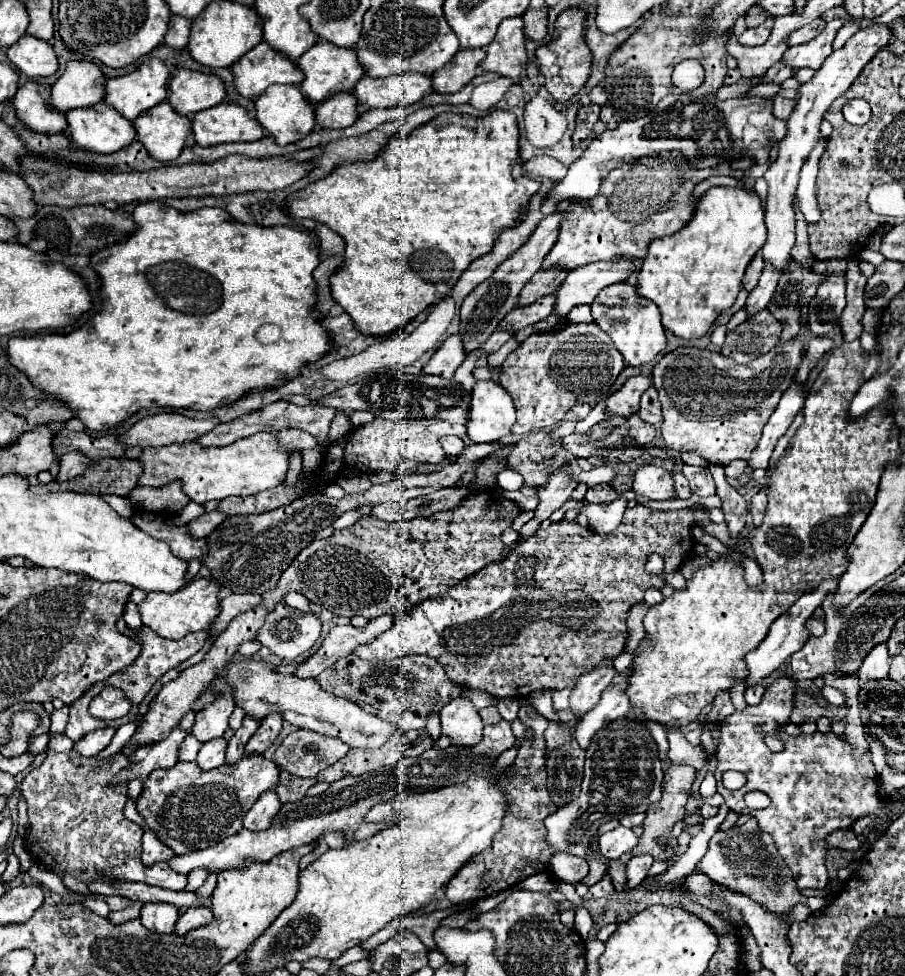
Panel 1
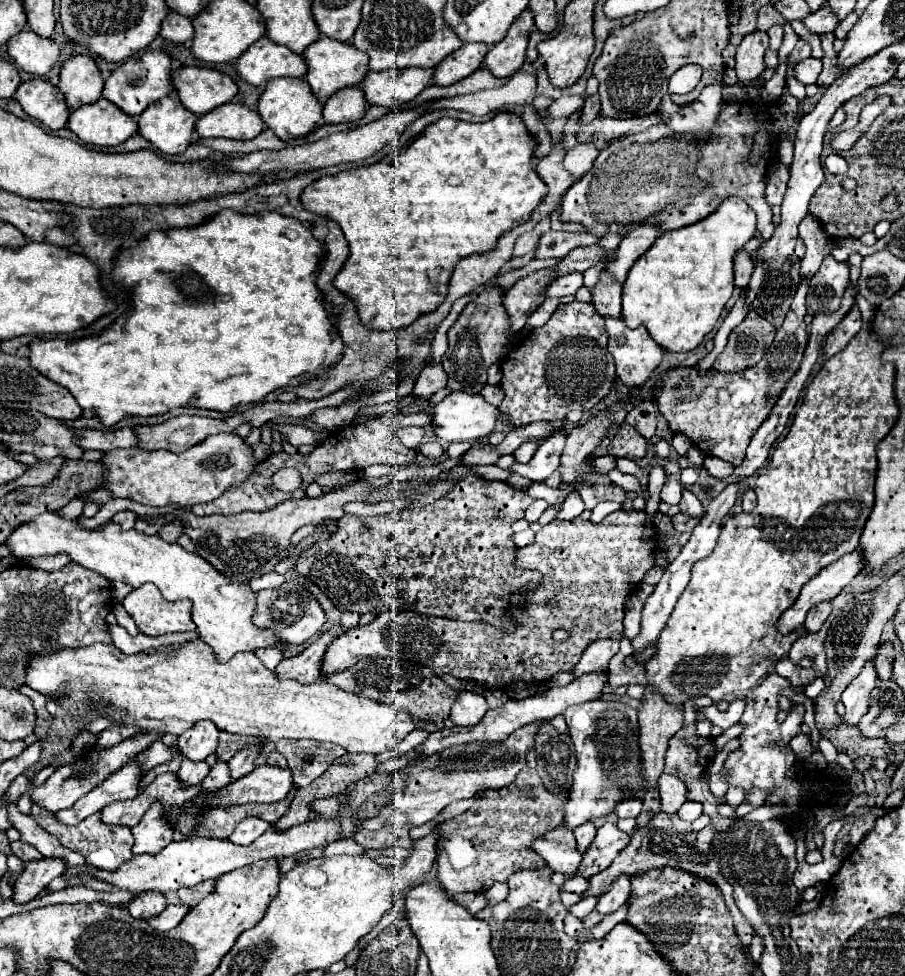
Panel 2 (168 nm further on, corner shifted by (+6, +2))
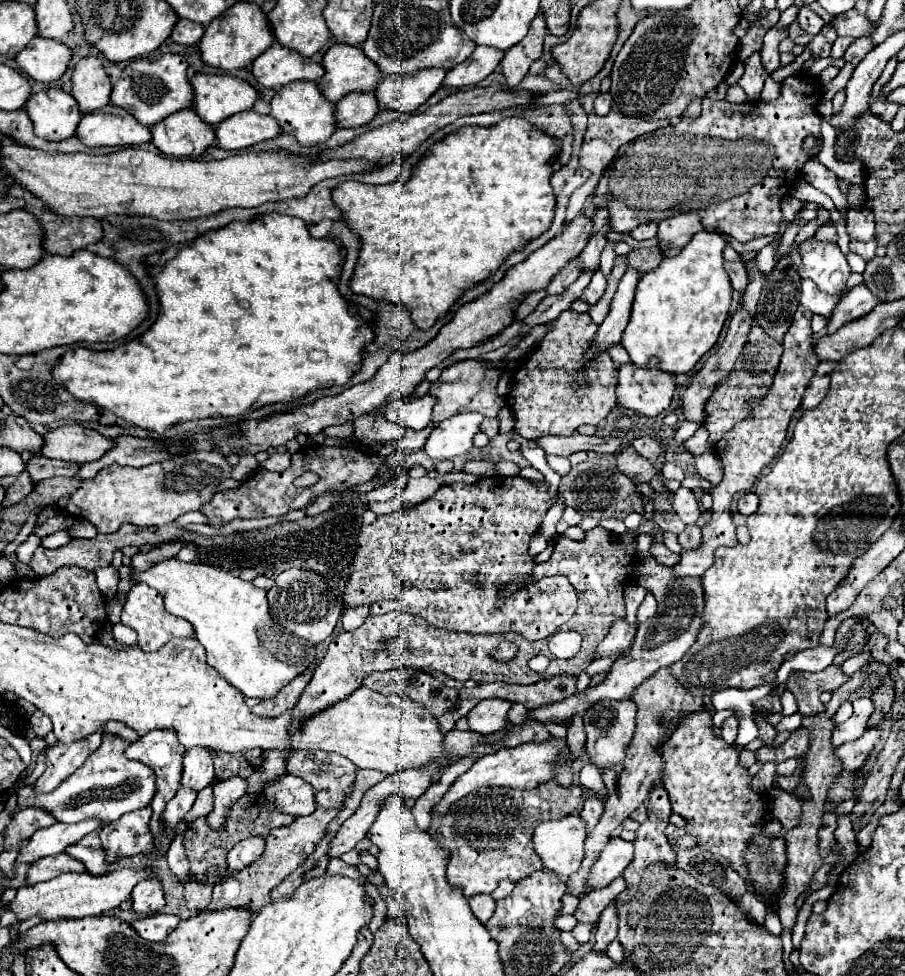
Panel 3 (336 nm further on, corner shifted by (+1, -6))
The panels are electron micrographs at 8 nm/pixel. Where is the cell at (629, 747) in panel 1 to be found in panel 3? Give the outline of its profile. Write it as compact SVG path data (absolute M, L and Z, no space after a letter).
M601 700L601 704L593 704L589 712L585 712L585 734L587 734L587 754L591 758L591 764L595 764L599 770L619 764L625 758L625 744L631 742L635 732L635 714L637 706L629 700Z

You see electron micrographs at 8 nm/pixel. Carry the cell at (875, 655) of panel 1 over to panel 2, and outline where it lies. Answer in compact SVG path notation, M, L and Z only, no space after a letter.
M872 660L864 666L864 670L860 672L860 676L848 685L844 694L842 694L842 702L846 706L846 714L842 716L842 720L846 724L858 724L858 720L862 718L862 714L868 710L868 702L870 702L870 692L876 686L876 668L872 664Z

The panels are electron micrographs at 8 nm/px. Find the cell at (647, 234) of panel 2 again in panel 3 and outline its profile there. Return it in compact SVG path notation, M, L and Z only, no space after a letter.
M695 212L689 214L677 214L669 216L659 222L659 240L663 246L683 248L697 232L703 230L703 224Z

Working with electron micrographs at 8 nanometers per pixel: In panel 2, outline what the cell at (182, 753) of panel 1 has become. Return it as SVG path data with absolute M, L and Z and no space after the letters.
M156 740L148 750L144 750L136 760L142 764L144 772L148 772L150 768L170 762L180 754L180 750L176 746L166 746L162 740Z

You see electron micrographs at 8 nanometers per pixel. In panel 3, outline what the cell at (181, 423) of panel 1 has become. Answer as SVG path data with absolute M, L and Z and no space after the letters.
M69 424L43 434L41 452L37 454L51 460L85 464L99 460L111 446L113 442L99 432L79 424Z

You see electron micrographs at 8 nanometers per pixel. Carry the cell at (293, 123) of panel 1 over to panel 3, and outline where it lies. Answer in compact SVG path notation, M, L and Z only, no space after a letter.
M291 82L283 90L279 90L271 100L271 116L279 122L281 132L293 134L299 144L313 146L325 142L333 130L337 128L335 122L335 104L325 100L317 82Z

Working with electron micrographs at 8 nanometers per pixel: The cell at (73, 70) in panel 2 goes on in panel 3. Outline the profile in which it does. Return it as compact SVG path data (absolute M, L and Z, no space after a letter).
M81 58L71 76L73 96L79 104L81 114L91 114L109 104L111 82L103 70L101 60Z

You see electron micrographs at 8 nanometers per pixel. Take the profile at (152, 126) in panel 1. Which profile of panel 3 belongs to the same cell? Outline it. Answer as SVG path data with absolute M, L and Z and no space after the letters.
M179 110L151 128L153 144L165 156L199 156L215 144L215 130L193 110Z

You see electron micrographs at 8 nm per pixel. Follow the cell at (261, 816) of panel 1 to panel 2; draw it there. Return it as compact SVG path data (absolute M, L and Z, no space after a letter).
M250 816L248 820L242 820L236 830L230 834L230 840L234 844L242 844L242 846L248 846L252 844L258 836L262 836L266 830L270 828L270 824L266 820L260 820L258 816Z

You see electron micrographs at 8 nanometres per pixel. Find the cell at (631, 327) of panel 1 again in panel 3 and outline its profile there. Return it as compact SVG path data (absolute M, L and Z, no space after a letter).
M625 364L619 370L617 406L633 410L639 416L659 416L671 404L675 378L657 368L635 368Z

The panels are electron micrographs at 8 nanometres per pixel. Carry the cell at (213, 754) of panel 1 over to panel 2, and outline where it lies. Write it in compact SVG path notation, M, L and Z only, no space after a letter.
M188 758L182 760L182 766L178 770L178 778L182 780L184 786L192 786L192 784L200 784L210 772L210 766L206 760L198 760L198 762L192 762Z

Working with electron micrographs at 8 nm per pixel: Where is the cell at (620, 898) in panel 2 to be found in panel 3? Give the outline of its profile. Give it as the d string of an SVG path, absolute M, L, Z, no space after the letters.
M615 904L603 910L599 922L597 922L597 932L595 932L595 952L607 952L607 946L615 940L617 936L617 912Z

